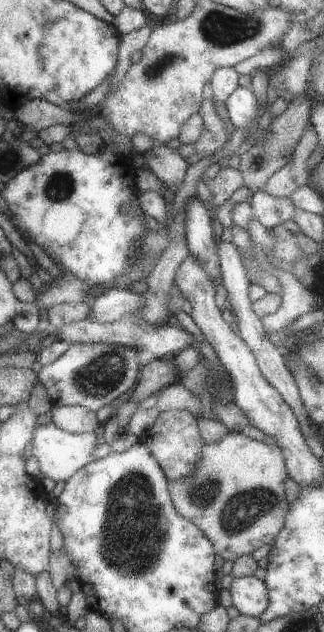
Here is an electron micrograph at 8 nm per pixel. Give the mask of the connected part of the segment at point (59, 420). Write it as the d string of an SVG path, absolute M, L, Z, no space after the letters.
M63 406L53 412L53 423L71 433L97 433L101 424L96 412L81 406Z

